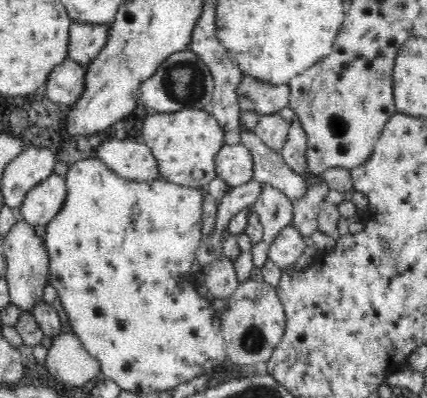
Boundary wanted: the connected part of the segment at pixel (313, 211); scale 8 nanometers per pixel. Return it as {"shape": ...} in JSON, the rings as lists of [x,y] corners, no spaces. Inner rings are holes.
{"shape":[[[323,180],[310,185],[300,200],[292,201],[292,225],[303,237],[316,232],[319,204],[326,198],[329,190],[329,186]]]}

